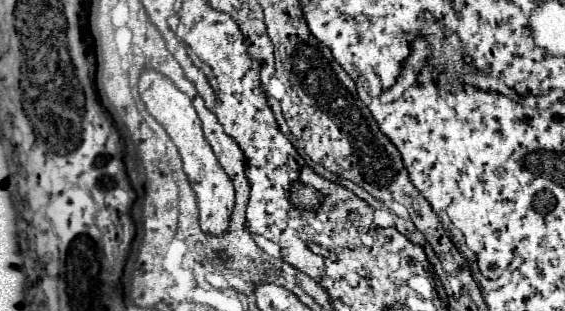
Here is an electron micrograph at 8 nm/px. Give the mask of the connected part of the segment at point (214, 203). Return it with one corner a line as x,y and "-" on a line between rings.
145,67
141,71
139,95
145,101
147,111
165,127
165,131
169,133
169,137
173,139
173,143
177,145
177,149
181,153
183,169
197,193
201,231
207,235
213,235
213,237
225,235
229,231
229,221
231,221
231,213
233,213
233,205
235,205
235,191
233,191
233,183
229,181
229,177
217,163
209,143
203,137
201,119
197,117
191,99
183,91
179,91
169,77
165,77
163,73
159,73
153,67

